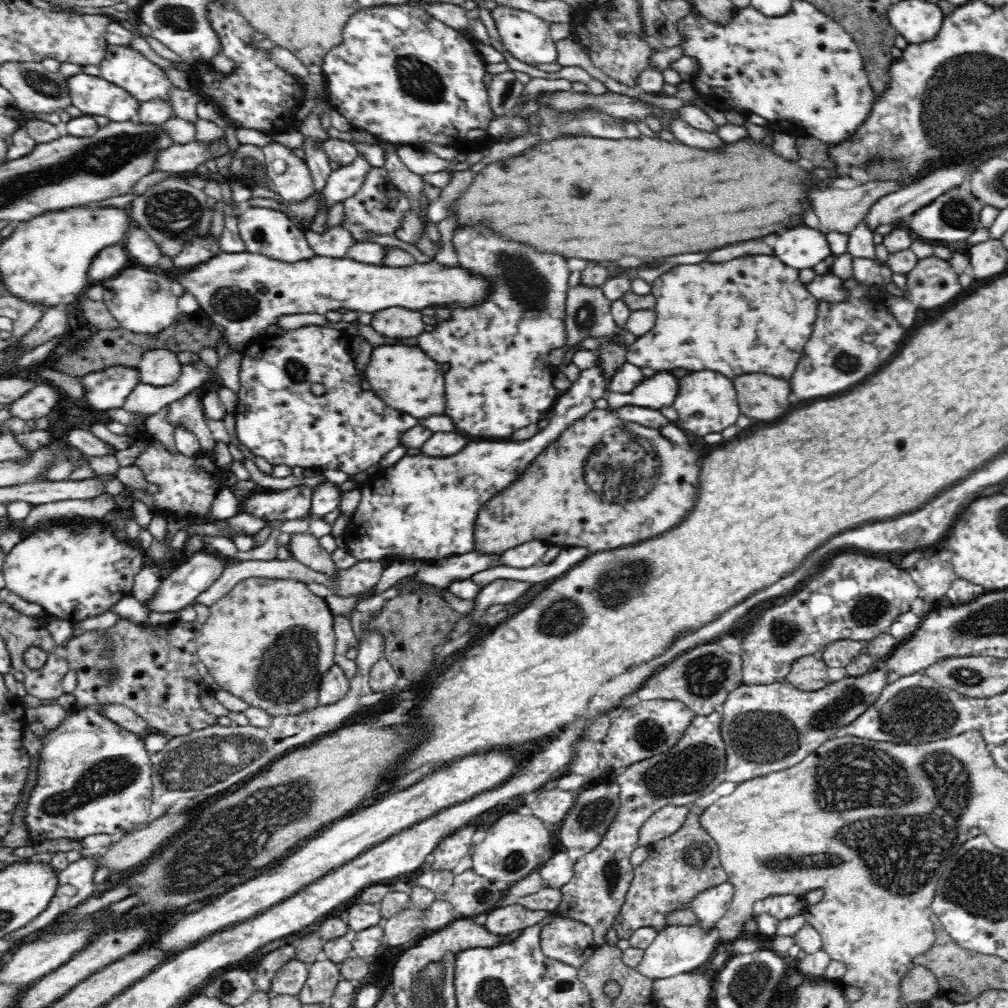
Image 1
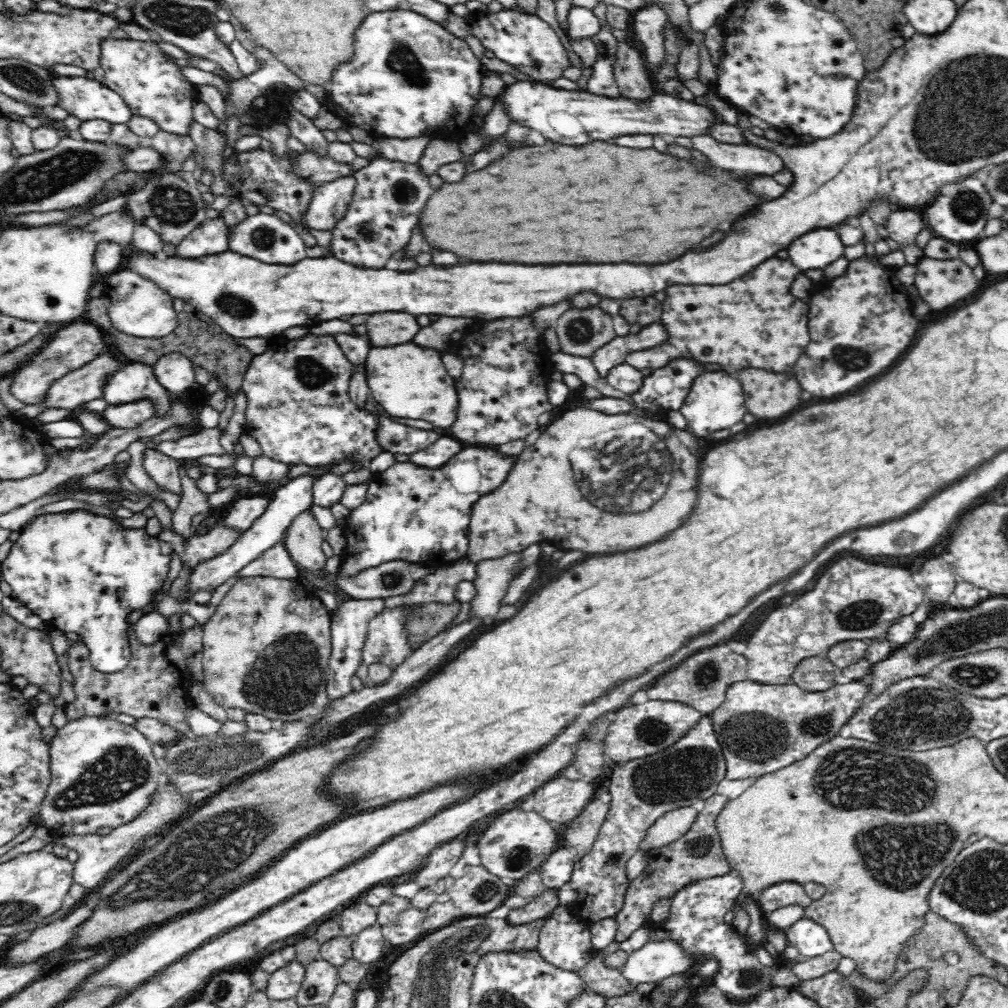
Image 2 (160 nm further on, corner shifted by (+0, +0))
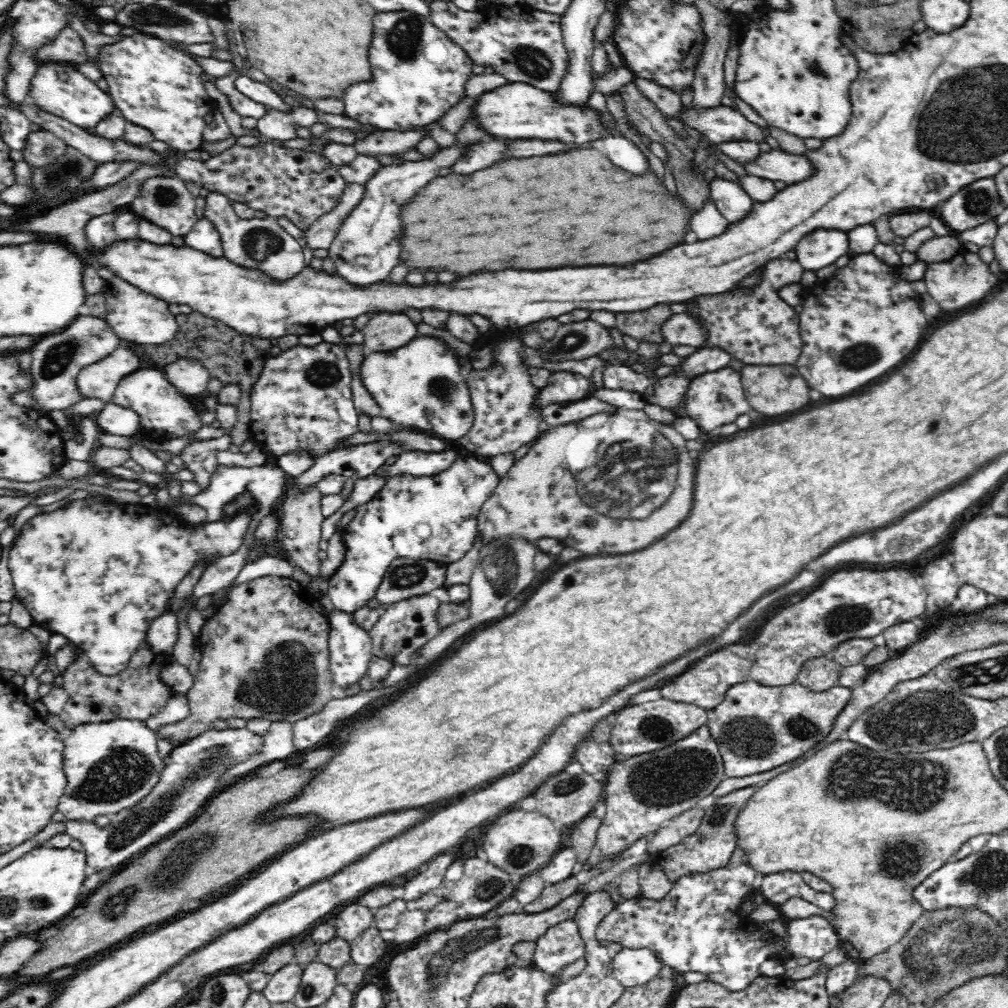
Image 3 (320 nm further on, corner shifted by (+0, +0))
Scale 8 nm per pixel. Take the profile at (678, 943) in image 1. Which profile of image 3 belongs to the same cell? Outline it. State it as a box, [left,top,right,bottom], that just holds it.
[609,948,665,987]

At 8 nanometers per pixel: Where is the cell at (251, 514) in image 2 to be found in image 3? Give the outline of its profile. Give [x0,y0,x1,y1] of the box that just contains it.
[8,497,255,676]

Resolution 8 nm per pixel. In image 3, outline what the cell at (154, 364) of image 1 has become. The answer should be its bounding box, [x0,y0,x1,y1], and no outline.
[161,358,211,396]

